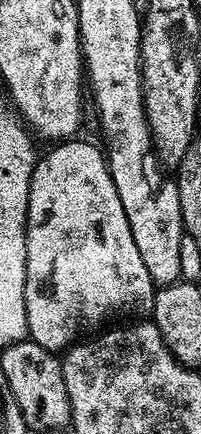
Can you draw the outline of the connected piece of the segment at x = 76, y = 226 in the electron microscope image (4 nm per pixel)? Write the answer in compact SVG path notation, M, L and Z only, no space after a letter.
M68 138L63 142L57 143L52 146L52 149L48 153L41 155L36 164L36 169L33 172L32 185L29 188L29 204L28 204L28 229L26 230L26 286L24 287L24 301L26 302L26 318L28 319L28 335L30 337L31 343L36 343L38 347L44 348L45 353L48 354L60 354L65 351L69 346L75 345L77 343L76 335L84 328L84 320L88 324L100 324L103 322L107 316L116 316L119 312L144 312L140 314L148 314L153 311L154 305L156 303L156 293L158 291L157 285L153 283L150 274L147 272L147 268L144 262L142 262L142 257L138 252L138 248L135 245L134 238L131 234L130 222L127 221L126 212L122 208L122 201L116 196L115 184L109 179L108 171L102 166L102 161L96 156L96 153L90 151L93 146L93 141L80 140L81 138Z

